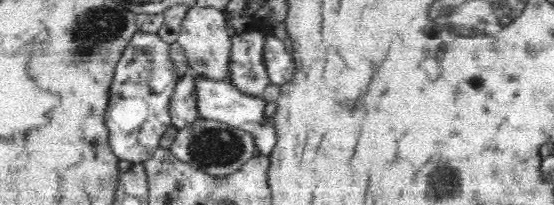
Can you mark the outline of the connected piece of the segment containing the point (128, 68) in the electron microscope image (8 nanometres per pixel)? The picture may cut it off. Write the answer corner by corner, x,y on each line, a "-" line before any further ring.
139,31
118,61
105,120
111,135
111,149
121,161
142,164
150,160
160,148
159,141
165,131
172,127
169,107
178,86
178,76
169,58
169,49
169,44
158,34

